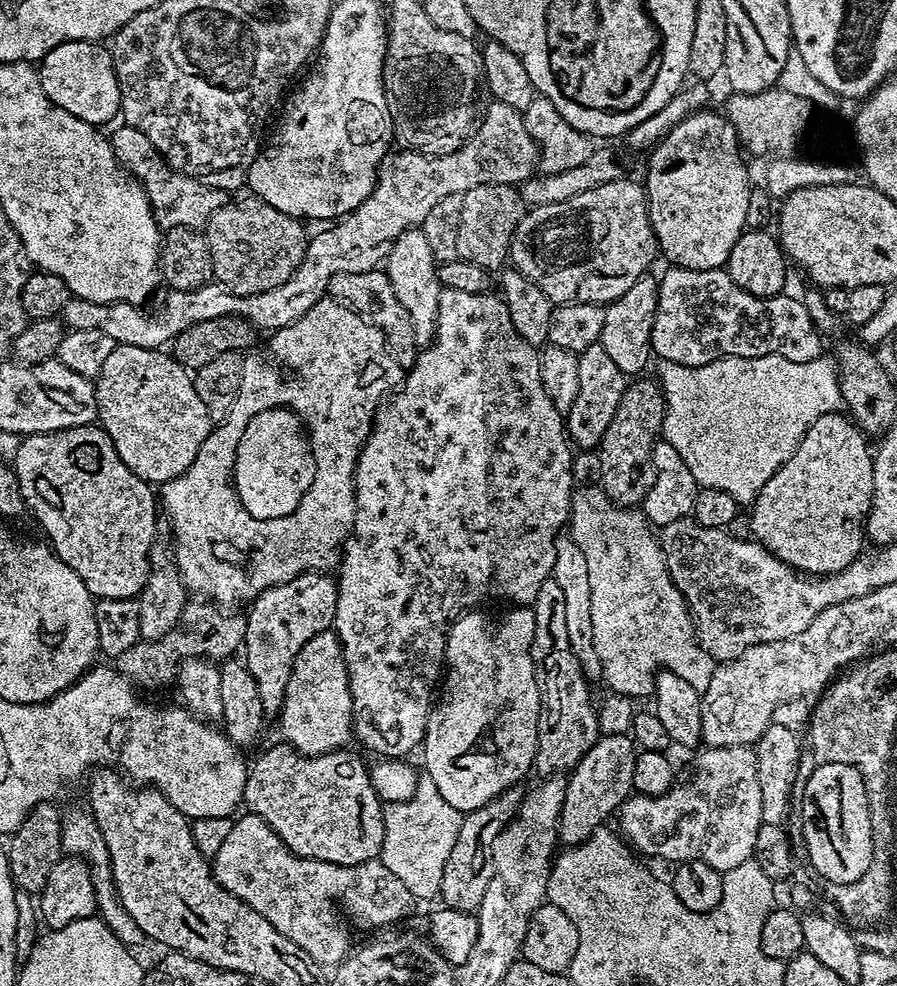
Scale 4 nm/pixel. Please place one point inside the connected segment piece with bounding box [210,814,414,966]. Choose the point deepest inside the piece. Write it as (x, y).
(297, 895)

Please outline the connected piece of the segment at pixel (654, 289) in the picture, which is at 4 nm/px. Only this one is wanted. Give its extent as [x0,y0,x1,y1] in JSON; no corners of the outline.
[598,274,660,378]

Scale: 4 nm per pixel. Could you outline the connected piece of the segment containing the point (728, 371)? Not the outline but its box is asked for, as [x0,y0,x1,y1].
[658,356,842,506]

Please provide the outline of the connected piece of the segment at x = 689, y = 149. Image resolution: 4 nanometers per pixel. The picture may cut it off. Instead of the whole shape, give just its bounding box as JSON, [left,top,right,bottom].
[646,110,750,270]

